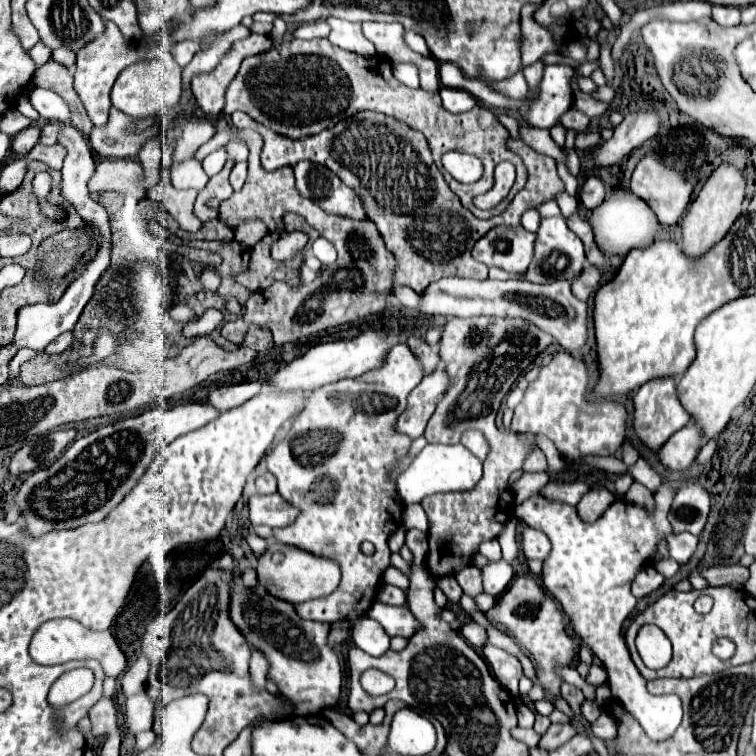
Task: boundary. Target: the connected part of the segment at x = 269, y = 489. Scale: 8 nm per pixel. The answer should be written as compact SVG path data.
M264 472L256 478L256 492L258 494L272 494L276 492L276 478L270 472Z

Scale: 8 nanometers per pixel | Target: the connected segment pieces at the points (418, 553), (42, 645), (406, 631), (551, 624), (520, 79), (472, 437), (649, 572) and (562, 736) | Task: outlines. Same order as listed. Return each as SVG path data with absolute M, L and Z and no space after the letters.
M408 530L406 532L406 546L410 548L412 552L412 562L416 566L424 566L424 560L426 560L426 554L428 554L428 536L420 530Z
M66 618L48 620L36 630L36 634L32 636L32 642L30 642L30 656L36 664L44 664L44 666L64 664L64 662L70 662L70 660L94 658L102 664L104 674L112 676L112 678L122 674L122 670L126 668L126 658L124 658L122 650L118 648L116 640L112 638L112 634L108 630L106 632L94 632L94 630L84 628L80 622L66 620Z
M374 602L372 608L368 610L368 616L376 620L386 630L388 636L410 638L418 628L418 622L414 620L408 606L390 606Z
M520 576L512 586L496 600L496 604L486 612L486 620L504 626L506 634L524 650L530 652L536 662L536 680L546 690L546 700L554 702L560 696L562 676L558 674L560 666L574 666L578 658L580 642L568 632L564 612L560 604L534 580L532 576Z
M516 72L512 78L508 78L508 80L504 80L504 82L492 84L492 88L500 90L502 94L506 94L506 96L510 96L510 98L522 98L522 96L526 96L526 92L528 92L528 84L526 84L526 78L524 78L522 72Z
M468 430L462 434L462 444L476 454L476 458L482 458L488 454L488 444L484 442L484 436L478 430Z
M646 566L646 568L642 568L642 572L638 572L638 576L632 584L632 594L640 600L640 598L648 596L650 592L654 592L656 588L660 588L662 582L664 582L664 576L656 568Z
M572 722L566 724L552 724L548 732L540 738L540 748L552 750L564 742L568 742L572 736L576 736L576 726Z

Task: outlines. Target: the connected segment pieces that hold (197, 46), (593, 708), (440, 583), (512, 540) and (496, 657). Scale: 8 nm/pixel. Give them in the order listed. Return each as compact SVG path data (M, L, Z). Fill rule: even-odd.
M186 40L173 44L171 46L171 54L182 70L192 60L194 55L203 49L204 45L201 42Z
M582 702L582 704L580 704L580 712L582 712L582 716L584 716L588 722L594 722L594 720L602 714L602 708L600 708L596 702Z
M454 576L436 579L436 586L444 592L448 600L452 603L457 603L460 600L460 596L463 595L463 590L460 588L460 584L456 582Z
M510 520L510 522L504 526L502 534L498 536L498 542L500 542L502 549L502 558L504 558L508 564L512 564L512 562L518 558L518 554L520 554L520 542L518 542L518 538L516 538L516 522L514 522L514 520Z
M492 644L484 646L484 656L486 656L488 664L492 666L492 672L494 672L496 680L498 680L512 696L518 696L518 680L520 680L520 676L522 676L522 666L520 666L520 662L518 662L512 654L508 654L508 652L492 646Z

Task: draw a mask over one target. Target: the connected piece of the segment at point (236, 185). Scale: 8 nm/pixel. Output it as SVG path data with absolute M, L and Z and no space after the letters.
M236 162L234 168L232 168L232 174L230 174L230 184L234 188L234 192L238 192L244 182L246 182L246 170L248 170L248 162Z

